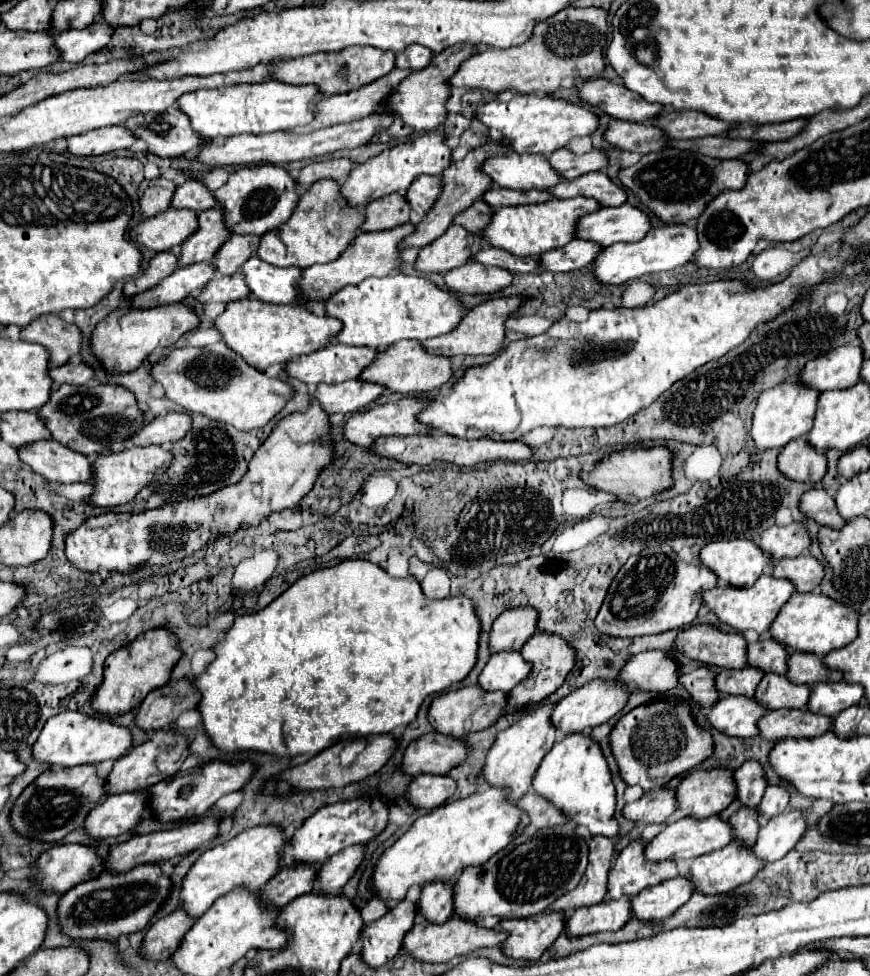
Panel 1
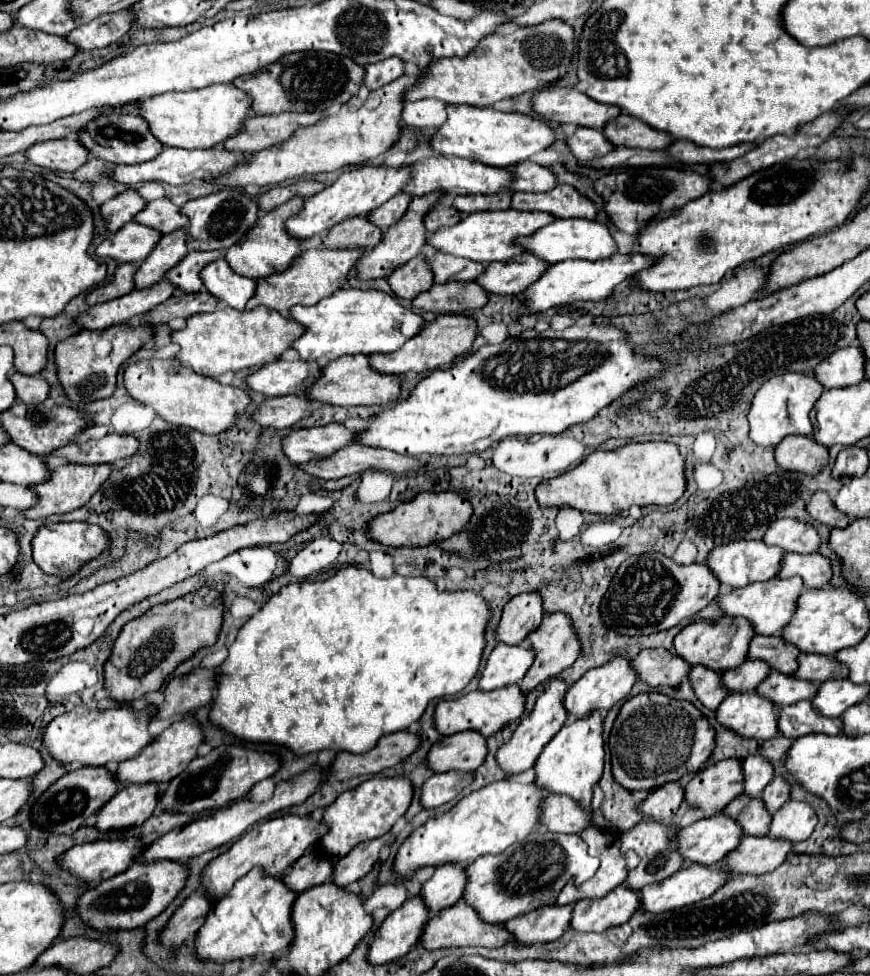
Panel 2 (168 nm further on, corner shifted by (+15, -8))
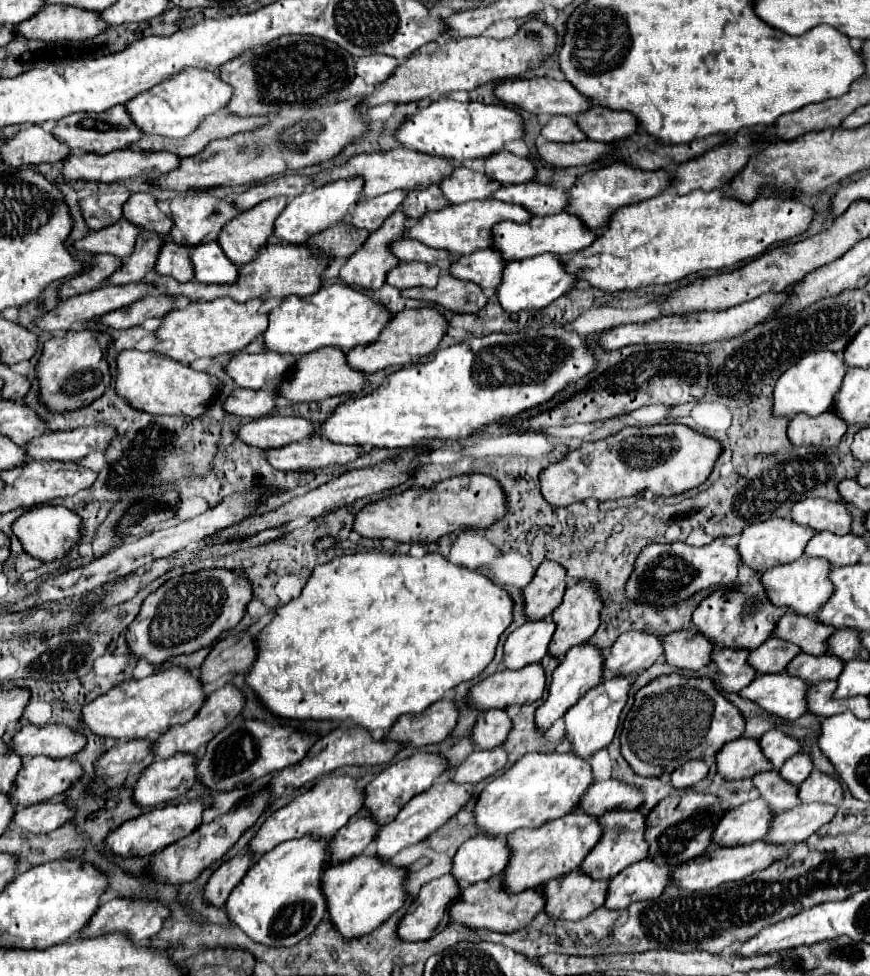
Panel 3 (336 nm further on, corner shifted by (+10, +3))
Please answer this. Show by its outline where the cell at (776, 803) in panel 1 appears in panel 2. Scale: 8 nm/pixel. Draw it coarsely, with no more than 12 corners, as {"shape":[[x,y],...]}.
{"shape":[[781,776],[763,790],[767,812],[775,812],[789,800],[789,784]]}

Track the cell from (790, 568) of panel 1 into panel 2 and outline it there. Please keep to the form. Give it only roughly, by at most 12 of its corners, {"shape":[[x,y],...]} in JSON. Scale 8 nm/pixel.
{"shape":[[785,554],[777,576],[801,576],[807,588],[831,580],[819,554]]}

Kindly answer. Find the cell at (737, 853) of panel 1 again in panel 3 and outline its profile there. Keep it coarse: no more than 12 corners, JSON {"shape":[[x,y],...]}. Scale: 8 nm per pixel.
{"shape":[[800,803],[772,823],[772,843],[800,843],[836,815],[836,805]]}

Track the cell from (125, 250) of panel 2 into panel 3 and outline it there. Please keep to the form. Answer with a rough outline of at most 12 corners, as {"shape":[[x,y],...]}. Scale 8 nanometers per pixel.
{"shape":[[116,221],[72,243],[86,253],[124,259],[140,227]]}

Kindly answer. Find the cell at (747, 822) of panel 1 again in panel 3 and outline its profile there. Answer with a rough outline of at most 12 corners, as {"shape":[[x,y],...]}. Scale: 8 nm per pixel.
{"shape":[[778,771],[754,775],[754,787],[772,809],[800,803],[798,785]]}

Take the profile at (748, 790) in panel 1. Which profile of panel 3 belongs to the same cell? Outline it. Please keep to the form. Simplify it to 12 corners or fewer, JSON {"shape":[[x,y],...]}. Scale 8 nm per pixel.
{"shape":[[780,729],[762,735],[764,755],[776,771],[794,753],[800,741]]}

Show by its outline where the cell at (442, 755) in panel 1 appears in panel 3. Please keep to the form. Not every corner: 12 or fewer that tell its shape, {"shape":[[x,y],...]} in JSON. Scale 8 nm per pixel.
{"shape":[[504,709],[478,717],[472,739],[478,749],[506,741],[512,721]]}

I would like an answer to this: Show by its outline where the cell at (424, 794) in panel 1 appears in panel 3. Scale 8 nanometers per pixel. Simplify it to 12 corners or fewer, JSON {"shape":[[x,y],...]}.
{"shape":[[502,747],[474,751],[456,767],[456,783],[478,783],[508,761]]}

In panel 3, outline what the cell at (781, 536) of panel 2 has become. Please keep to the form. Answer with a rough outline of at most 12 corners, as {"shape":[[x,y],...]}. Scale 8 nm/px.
{"shape":[[804,499],[792,507],[796,523],[816,531],[850,533],[844,501]]}

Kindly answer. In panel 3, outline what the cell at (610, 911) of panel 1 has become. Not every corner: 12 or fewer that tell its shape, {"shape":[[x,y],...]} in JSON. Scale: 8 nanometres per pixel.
{"shape":[[642,859],[610,881],[606,907],[654,899],[672,869]]}

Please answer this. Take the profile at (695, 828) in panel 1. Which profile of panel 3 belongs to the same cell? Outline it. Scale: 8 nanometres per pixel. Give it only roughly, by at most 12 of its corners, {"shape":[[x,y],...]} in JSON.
{"shape":[[764,799],[728,811],[714,831],[722,845],[770,833],[774,811]]}

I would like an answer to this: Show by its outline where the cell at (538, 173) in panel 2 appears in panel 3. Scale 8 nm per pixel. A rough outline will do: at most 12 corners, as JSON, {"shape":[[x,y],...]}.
{"shape":[[508,151],[486,157],[484,173],[506,183],[526,183],[536,175],[528,159]]}

